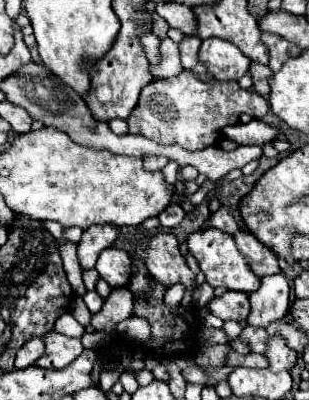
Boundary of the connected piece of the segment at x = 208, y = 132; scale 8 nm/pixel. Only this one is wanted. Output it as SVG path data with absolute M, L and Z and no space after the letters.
M184 71L174 79L152 81L142 89L140 103L128 117L128 133L140 133L162 143L178 143L188 151L196 151L208 145L216 145L218 129L238 123L242 113L260 119L266 115L266 111L266 99L256 91L242 89L236 81L204 83L190 71Z

